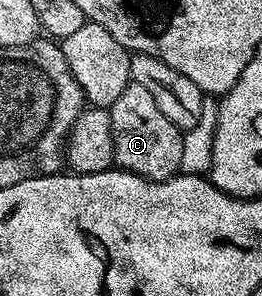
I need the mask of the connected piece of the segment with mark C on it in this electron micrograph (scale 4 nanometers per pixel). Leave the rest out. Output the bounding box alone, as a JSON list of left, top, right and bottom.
[108,81,183,183]

